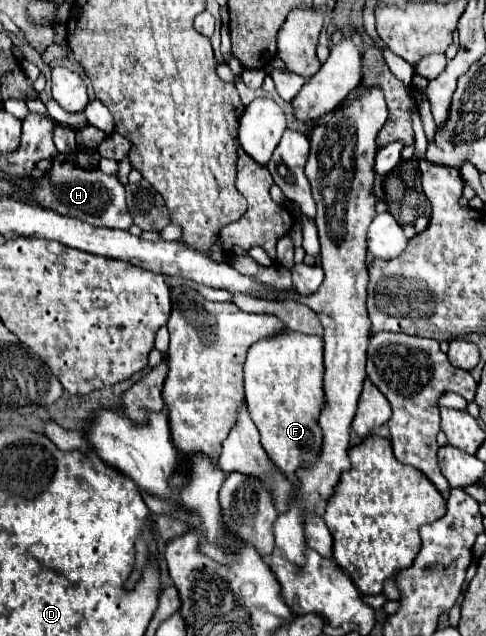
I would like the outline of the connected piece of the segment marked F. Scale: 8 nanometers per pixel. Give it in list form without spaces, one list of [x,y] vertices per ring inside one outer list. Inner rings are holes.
[[[281,330],[271,338],[259,340],[247,352],[245,362],[245,402],[251,412],[251,420],[261,432],[261,444],[271,458],[271,462],[295,484],[295,470],[319,454],[321,428],[317,424],[319,410],[323,406],[323,340],[319,336],[309,336],[295,330]]]

